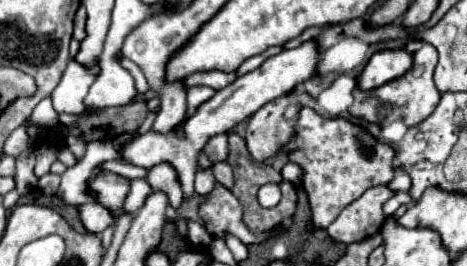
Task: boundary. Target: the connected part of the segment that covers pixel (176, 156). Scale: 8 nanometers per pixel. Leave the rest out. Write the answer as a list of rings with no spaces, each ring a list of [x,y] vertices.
[[[315,39],[305,41],[295,49],[283,49],[279,55],[269,57],[255,71],[251,71],[251,73],[235,79],[231,85],[215,91],[215,95],[211,99],[201,103],[189,119],[181,121],[169,133],[147,131],[147,133],[137,135],[137,137],[129,139],[127,143],[123,143],[123,147],[119,149],[121,161],[139,165],[145,169],[151,169],[161,163],[169,163],[179,173],[181,185],[185,185],[185,190],[182,190],[183,198],[189,199],[193,195],[193,181],[195,181],[195,173],[197,173],[199,155],[201,155],[203,147],[207,145],[207,141],[219,133],[233,131],[235,125],[243,123],[247,117],[251,117],[255,111],[259,111],[265,103],[293,91],[295,85],[305,83],[311,75],[315,75],[319,61],[321,61],[321,51],[319,51],[319,43]]]

